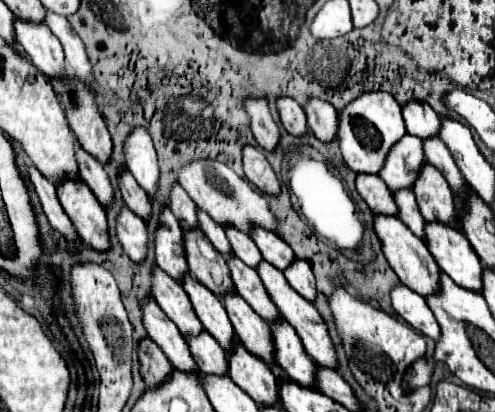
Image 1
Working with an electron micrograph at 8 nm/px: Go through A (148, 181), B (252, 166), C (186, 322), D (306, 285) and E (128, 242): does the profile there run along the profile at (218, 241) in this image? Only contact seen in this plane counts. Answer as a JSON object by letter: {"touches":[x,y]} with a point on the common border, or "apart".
{"A":"apart","B":"apart","C":"apart","D":"apart","E":"apart"}

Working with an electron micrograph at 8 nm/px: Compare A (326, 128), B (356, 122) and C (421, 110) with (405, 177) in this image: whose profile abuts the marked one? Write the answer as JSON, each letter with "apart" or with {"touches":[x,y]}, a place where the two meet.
{"A":"apart","B":{"touches":[389,152]},"C":{"touches":[415,136]}}

